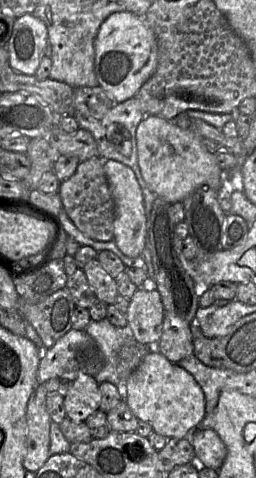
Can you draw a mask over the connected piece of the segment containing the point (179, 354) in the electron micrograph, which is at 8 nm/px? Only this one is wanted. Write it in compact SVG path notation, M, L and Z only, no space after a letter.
M165 312L158 352L176 364L183 358L193 355L190 324Z

